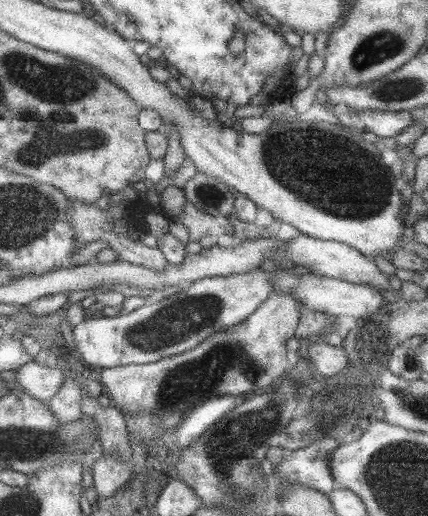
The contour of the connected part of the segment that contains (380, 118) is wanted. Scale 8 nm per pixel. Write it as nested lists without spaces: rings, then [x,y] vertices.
[[[364,110],[354,113],[364,123],[365,131],[370,131],[379,137],[393,137],[412,124],[410,112],[410,110]]]

